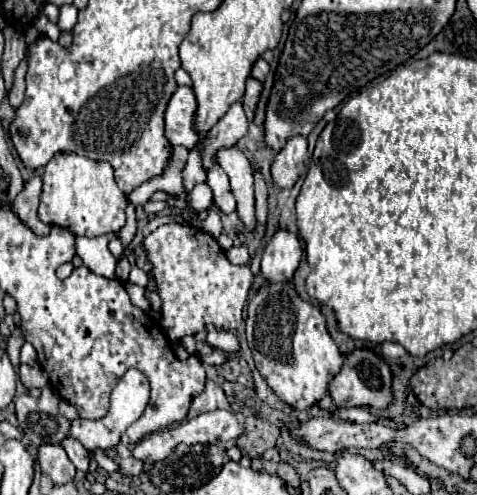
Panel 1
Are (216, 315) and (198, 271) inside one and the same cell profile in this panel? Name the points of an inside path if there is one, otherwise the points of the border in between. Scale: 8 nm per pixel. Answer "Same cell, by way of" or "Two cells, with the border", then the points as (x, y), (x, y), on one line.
Same cell, by way of (210, 301)

